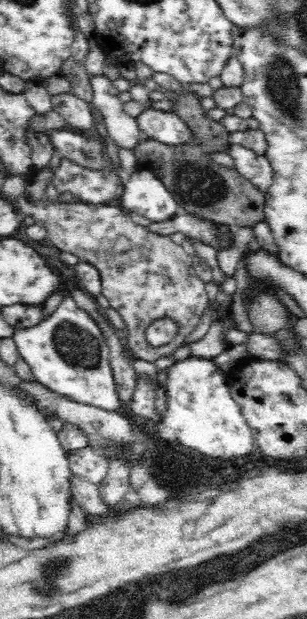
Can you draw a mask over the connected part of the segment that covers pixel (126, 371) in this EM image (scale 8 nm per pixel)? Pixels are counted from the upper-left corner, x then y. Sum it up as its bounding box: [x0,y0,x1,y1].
[103,320,140,405]

